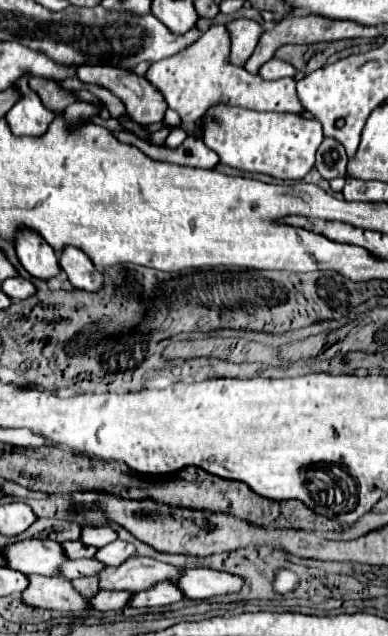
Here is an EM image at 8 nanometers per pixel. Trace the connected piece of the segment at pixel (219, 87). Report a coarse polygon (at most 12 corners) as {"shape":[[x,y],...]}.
{"shape":[[225,26],[149,66],[192,130],[213,102],[303,112],[295,80],[231,66]]}

